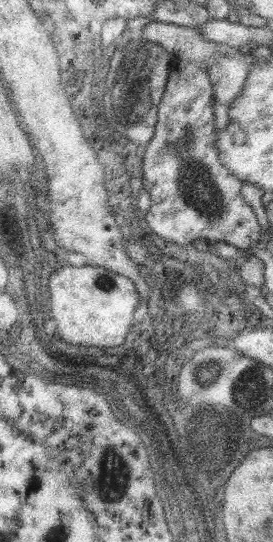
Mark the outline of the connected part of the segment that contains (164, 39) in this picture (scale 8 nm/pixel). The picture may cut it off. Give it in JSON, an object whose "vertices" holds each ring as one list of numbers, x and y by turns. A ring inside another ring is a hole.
{"vertices":[[151,20,143,27,140,39,155,42,174,58,180,59,181,62,205,63,205,73,211,81,213,87,213,98,227,107,231,107,232,102,239,96,243,88,245,78,249,74,252,55,245,55,239,49,207,41,198,27,191,28,188,26,179,26]]}

